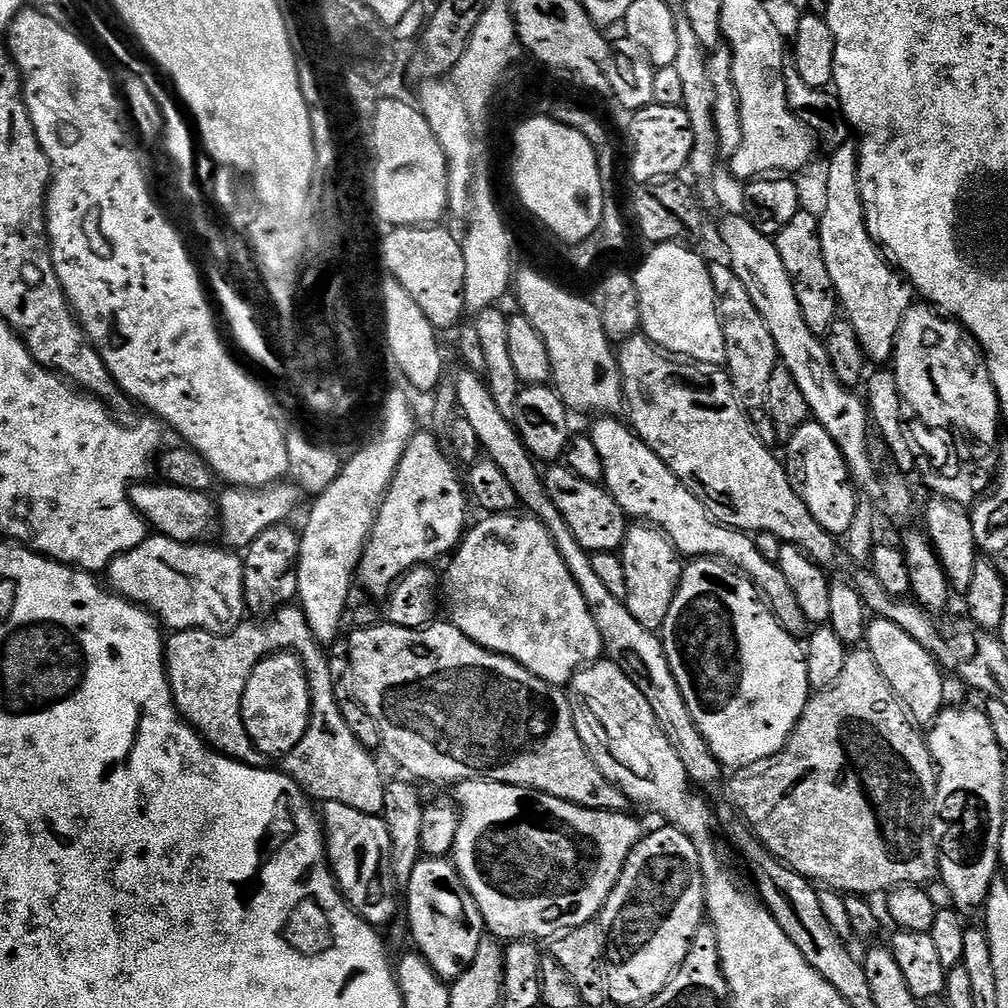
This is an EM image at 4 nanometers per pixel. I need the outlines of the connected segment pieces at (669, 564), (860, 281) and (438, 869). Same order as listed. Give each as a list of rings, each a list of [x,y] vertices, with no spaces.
[[[636,522],[629,527],[622,555],[626,566],[624,604],[646,630],[659,633],[666,622],[666,614],[670,614],[670,602],[674,602],[684,573],[682,557],[667,534],[647,522]]]
[[[849,142],[831,153],[832,161],[828,164],[828,181],[824,184],[824,213],[819,213],[820,237],[822,238],[822,258],[826,258],[826,270],[830,270],[830,282],[836,287],[836,298],[843,315],[854,326],[854,334],[858,334],[858,342],[862,342],[862,350],[869,361],[876,366],[893,359],[896,351],[896,335],[902,326],[902,318],[914,303],[914,289],[907,279],[890,263],[879,244],[872,239],[864,217],[864,203],[860,193],[860,183],[856,167],[860,154],[855,143]]]
[[[421,858],[406,881],[406,888],[406,912],[408,908],[415,951],[421,952],[424,961],[444,980],[451,982],[466,974],[478,946],[486,938],[486,929],[478,902],[474,902],[456,865],[448,858]]]

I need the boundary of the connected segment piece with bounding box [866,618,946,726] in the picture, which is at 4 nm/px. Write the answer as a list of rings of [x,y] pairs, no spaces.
[[[873,619],[866,633],[866,647],[874,654],[874,662],[878,662],[878,670],[882,670],[882,678],[890,682],[894,694],[904,703],[904,708],[913,721],[920,726],[931,726],[946,707],[944,701],[944,676],[939,664],[931,654],[922,650],[902,626],[894,626],[894,622]]]

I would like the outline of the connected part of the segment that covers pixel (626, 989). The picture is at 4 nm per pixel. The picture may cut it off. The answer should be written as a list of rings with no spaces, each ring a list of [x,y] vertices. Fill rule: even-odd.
[[[660,826],[657,832],[652,832],[641,839],[637,849],[628,857],[628,864],[624,867],[624,872],[620,876],[620,881],[616,883],[616,888],[604,903],[604,911],[602,913],[603,923],[606,925],[608,933],[608,998],[614,1005],[616,1004],[640,1004],[653,1000],[658,994],[662,994],[662,990],[672,981],[672,976],[682,967],[684,960],[687,958],[687,952],[691,948],[691,942],[698,934],[701,925],[706,920],[706,909],[704,907],[704,879],[702,878],[702,870],[700,869],[700,859],[698,858],[698,850],[694,850],[694,842],[686,834],[682,834],[682,830],[671,826]]]

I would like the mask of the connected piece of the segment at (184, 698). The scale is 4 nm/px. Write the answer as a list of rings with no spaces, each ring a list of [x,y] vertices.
[[[289,606],[279,609],[263,623],[248,623],[241,623],[227,636],[195,628],[172,632],[167,637],[164,665],[168,667],[168,681],[176,709],[200,733],[209,748],[242,764],[265,767],[266,759],[252,744],[243,724],[243,694],[247,680],[260,660],[272,653],[291,650],[307,665],[312,688],[312,719],[304,740],[282,760],[284,775],[299,782],[313,801],[342,802],[354,806],[354,810],[362,810],[362,814],[380,816],[384,811],[386,780],[380,777],[380,768],[372,757],[375,755],[354,738],[350,726],[346,726],[346,718],[342,718],[341,697],[336,696],[332,668],[324,657],[325,649],[316,641],[306,622],[304,611],[298,606]]]

